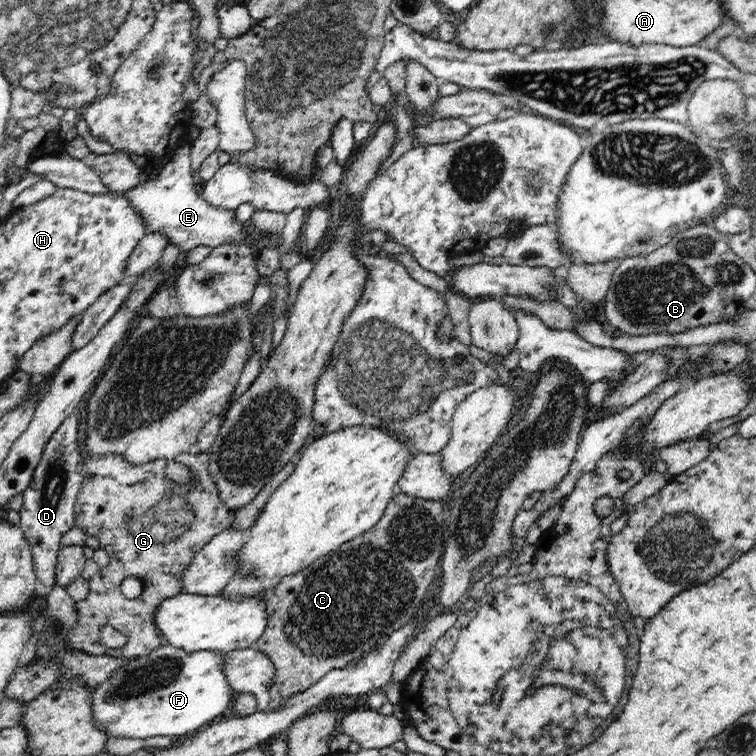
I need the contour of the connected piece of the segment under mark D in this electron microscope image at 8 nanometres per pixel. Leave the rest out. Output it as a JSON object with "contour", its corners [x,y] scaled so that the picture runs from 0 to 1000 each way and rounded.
{"contour":[[[94,548],[89,556],[85,556],[79,565],[69,574],[69,578],[60,589],[58,598],[56,598],[54,611],[49,615],[45,630],[42,630],[42,639],[37,646],[29,651],[30,667],[24,676],[26,683],[25,697],[34,710],[37,721],[42,725],[44,734],[44,753],[50,767],[58,775],[70,775],[73,772],[75,734],[78,730],[79,714],[86,704],[90,704],[99,696],[99,661],[101,655],[104,653],[107,642],[111,638],[111,612],[112,606],[108,606],[106,590],[103,590],[103,573],[106,566],[104,548]]]}

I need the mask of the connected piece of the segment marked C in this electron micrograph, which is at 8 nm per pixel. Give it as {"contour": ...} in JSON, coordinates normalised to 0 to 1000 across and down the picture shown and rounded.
{"contour":[[[524,649],[503,688],[487,704],[463,713],[402,754],[373,765],[365,775],[347,778],[343,791],[351,796],[353,829],[335,854],[353,865],[364,884],[356,910],[356,939],[370,933],[373,926],[402,915],[434,888],[467,878],[548,817],[569,771],[581,761],[581,745],[586,735],[582,698],[590,693],[585,677],[587,669],[582,661],[550,659]]]}

